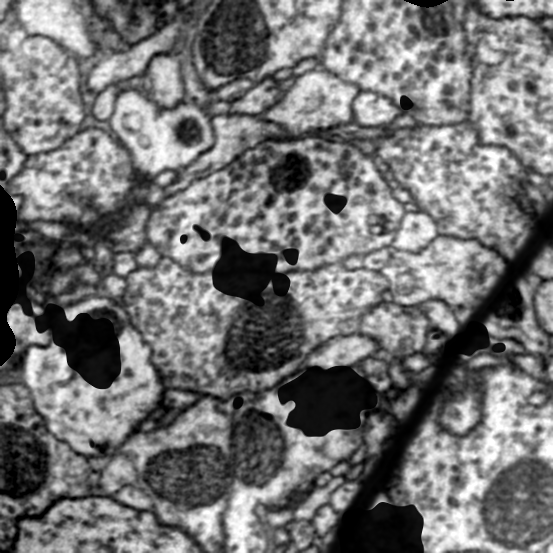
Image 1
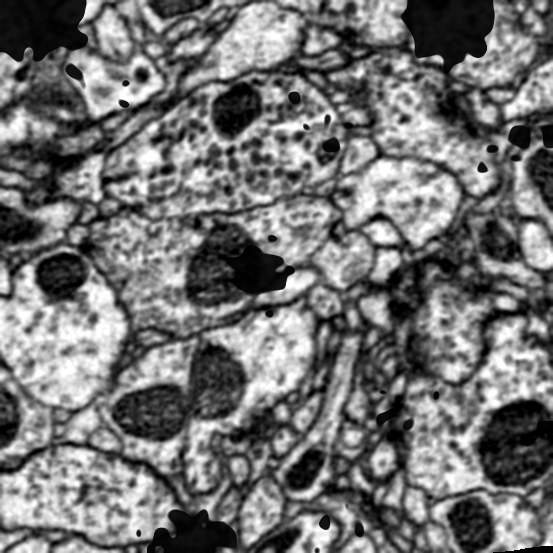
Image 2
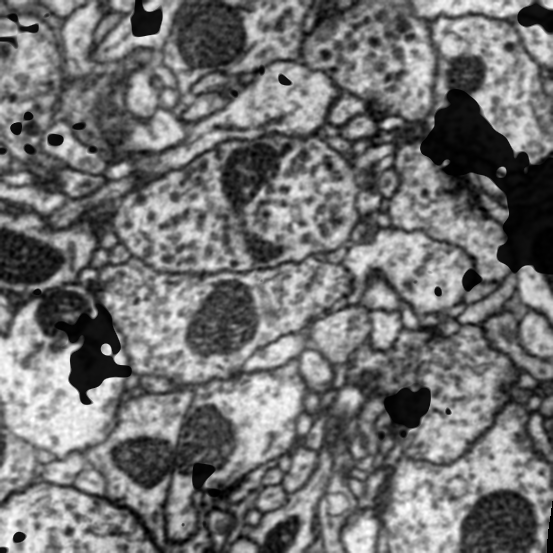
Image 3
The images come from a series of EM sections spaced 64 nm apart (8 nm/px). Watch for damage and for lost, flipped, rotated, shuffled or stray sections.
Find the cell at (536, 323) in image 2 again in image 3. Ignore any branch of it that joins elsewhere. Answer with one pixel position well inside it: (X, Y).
(542, 442)

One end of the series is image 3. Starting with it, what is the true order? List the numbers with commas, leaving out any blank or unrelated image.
3, 2, 1

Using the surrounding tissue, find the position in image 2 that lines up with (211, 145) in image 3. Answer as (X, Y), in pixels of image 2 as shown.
(193, 92)

